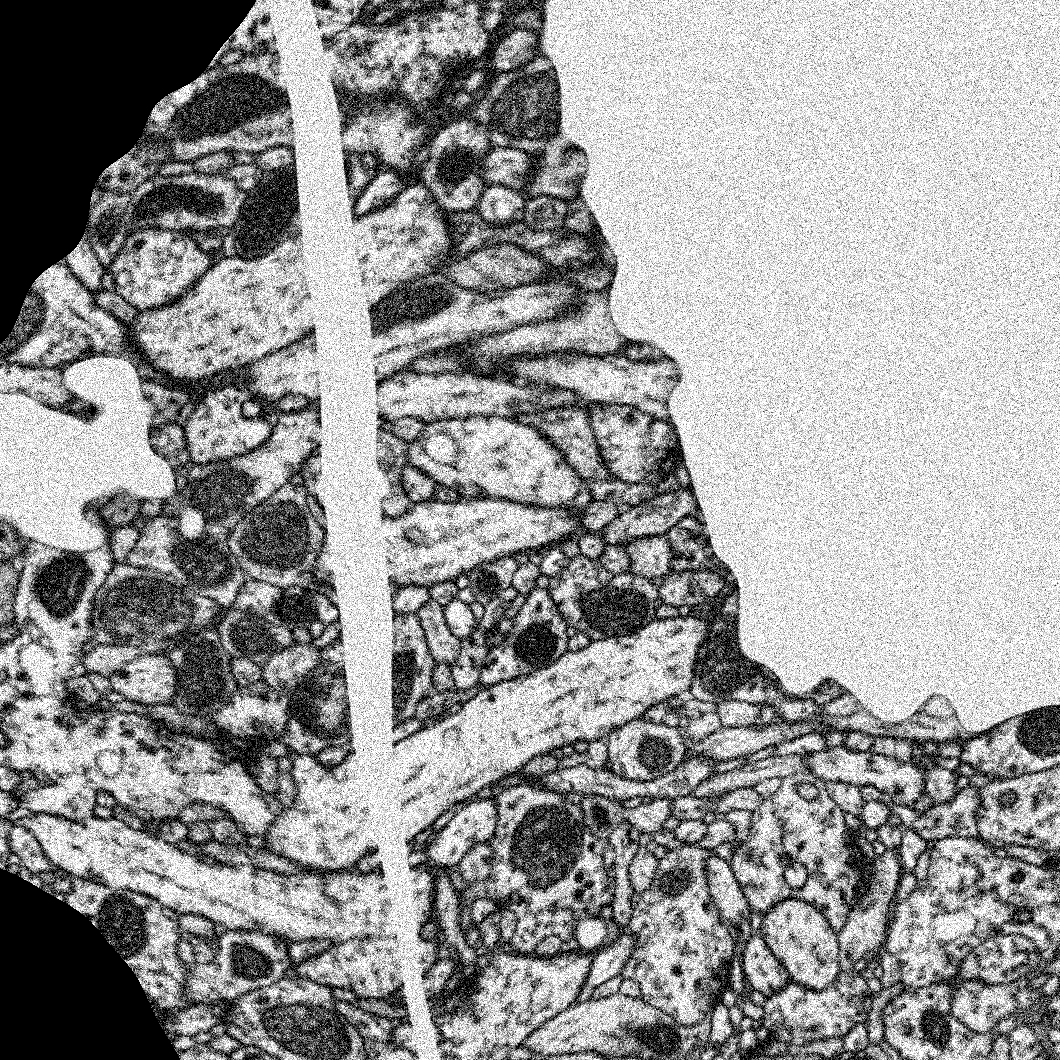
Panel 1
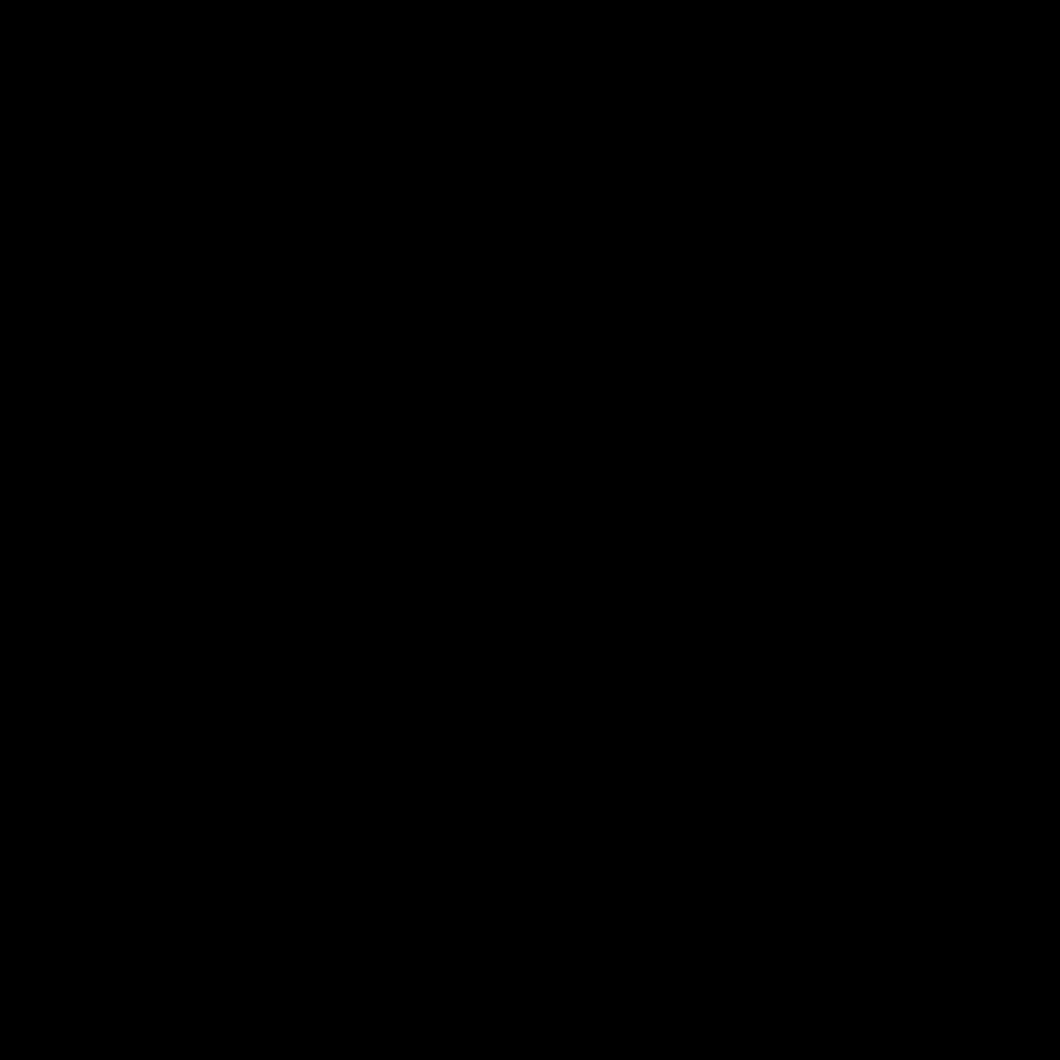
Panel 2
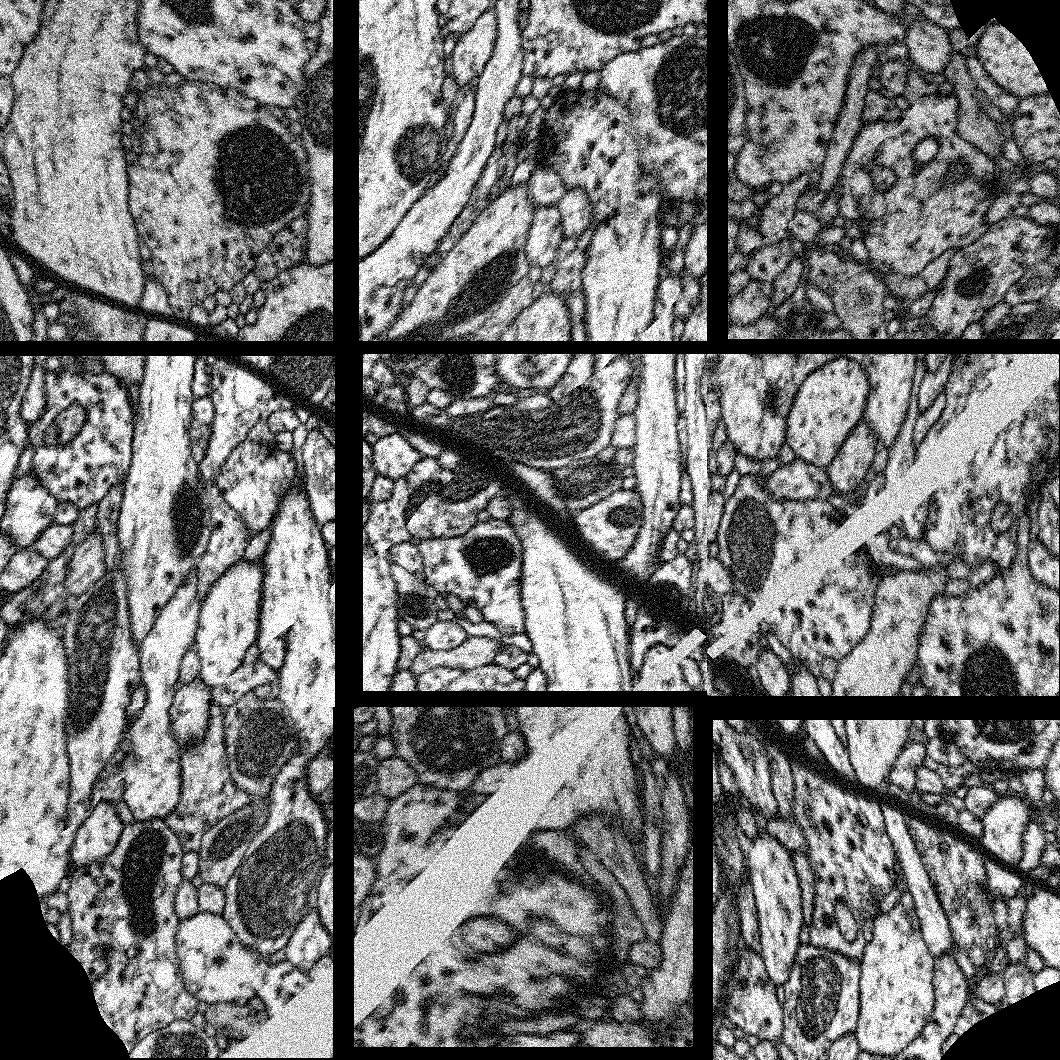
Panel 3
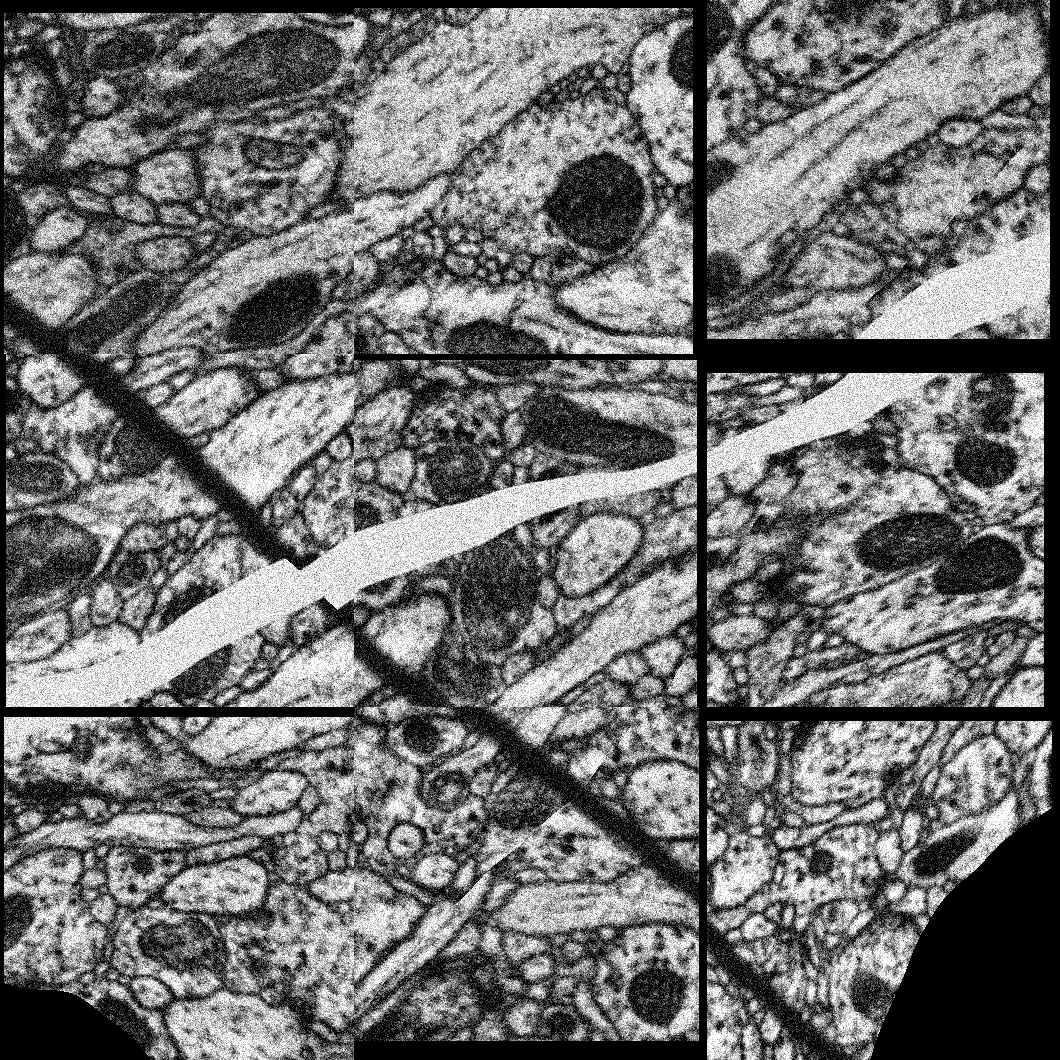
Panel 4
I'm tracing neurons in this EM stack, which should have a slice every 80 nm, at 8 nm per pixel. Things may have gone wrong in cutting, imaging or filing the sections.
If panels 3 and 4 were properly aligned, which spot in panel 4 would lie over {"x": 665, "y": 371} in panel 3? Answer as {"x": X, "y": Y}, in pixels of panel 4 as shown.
{"x": 569, "y": 678}

